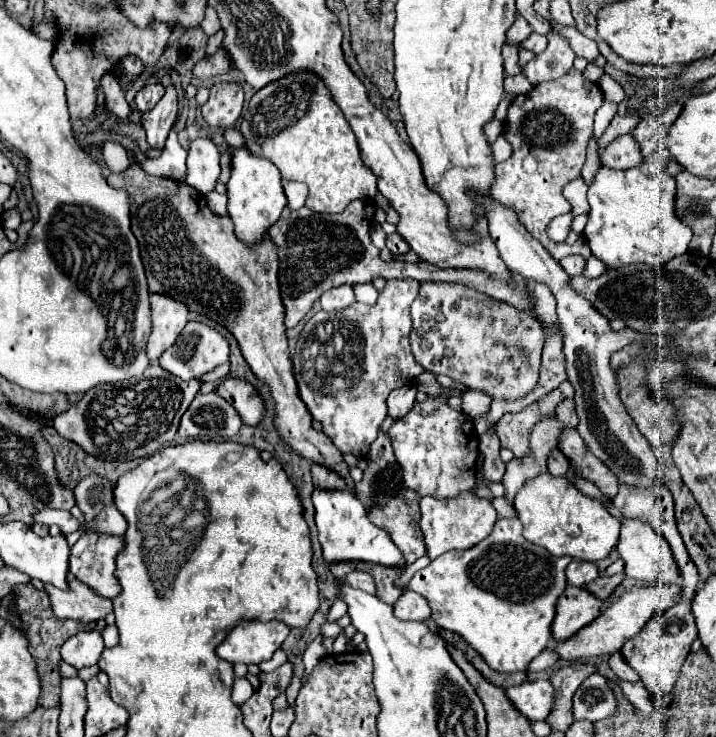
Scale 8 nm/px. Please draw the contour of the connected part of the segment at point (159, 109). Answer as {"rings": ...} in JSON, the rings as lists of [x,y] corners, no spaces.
{"rings":[[[167,85],[165,95],[161,97],[159,105],[141,116],[141,123],[145,129],[149,145],[154,149],[162,149],[165,139],[171,131],[171,125],[177,119],[177,87]]]}

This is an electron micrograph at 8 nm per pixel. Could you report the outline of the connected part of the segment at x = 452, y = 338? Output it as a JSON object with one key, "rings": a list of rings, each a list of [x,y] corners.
{"rings":[[[423,283],[419,289],[417,299],[411,305],[413,317],[413,331],[411,331],[411,351],[415,361],[431,371],[443,373],[457,383],[465,385],[467,389],[479,389],[481,393],[493,399],[507,399],[517,401],[525,399],[539,381],[539,367],[541,367],[541,349],[545,343],[543,329],[539,321],[525,311],[497,301],[493,297],[485,297],[471,287],[459,283]]]}

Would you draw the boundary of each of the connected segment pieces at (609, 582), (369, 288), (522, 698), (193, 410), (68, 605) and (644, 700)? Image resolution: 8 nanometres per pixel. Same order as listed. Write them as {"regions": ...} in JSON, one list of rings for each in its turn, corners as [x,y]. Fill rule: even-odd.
{"regions":[[[[621,573],[621,575],[613,575],[613,577],[607,577],[607,575],[601,575],[601,577],[597,577],[595,581],[591,581],[589,585],[585,585],[591,593],[595,593],[599,599],[607,599],[615,589],[617,589],[617,585],[621,583],[625,579],[625,575]]],[[[357,285],[353,287],[355,289],[355,297],[361,301],[361,303],[377,303],[377,289],[373,285]]],[[[547,679],[525,681],[509,687],[505,693],[529,721],[545,721],[555,705],[555,689]]],[[[199,393],[181,417],[177,435],[181,439],[233,437],[241,423],[239,413],[225,399],[217,397],[215,393]]],[[[69,573],[69,591],[61,591],[53,585],[45,585],[45,591],[49,593],[53,611],[59,619],[73,619],[83,625],[97,623],[105,619],[111,609],[111,599],[97,595],[89,585],[77,581]]],[[[640,680],[636,683],[625,683],[625,681],[617,681],[617,683],[619,683],[619,687],[621,687],[625,699],[627,699],[633,707],[637,707],[637,711],[639,711],[643,717],[653,711],[653,707],[651,707],[651,697],[647,689],[645,689],[645,685],[643,685]]]]}

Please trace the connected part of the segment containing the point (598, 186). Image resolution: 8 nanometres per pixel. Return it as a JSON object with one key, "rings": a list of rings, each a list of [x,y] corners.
{"rings":[[[647,115],[633,131],[633,137],[639,141],[641,153],[645,157],[643,165],[625,171],[601,167],[595,175],[593,185],[589,187],[587,199],[591,205],[591,215],[585,227],[585,239],[591,247],[591,253],[597,259],[605,261],[605,265],[609,265],[611,269],[627,263],[663,265],[673,257],[685,253],[691,241],[691,229],[677,221],[673,213],[675,179],[665,173],[669,153],[665,151],[665,155],[661,155],[659,151],[659,141],[665,133],[667,129],[657,121],[657,117]]]}

